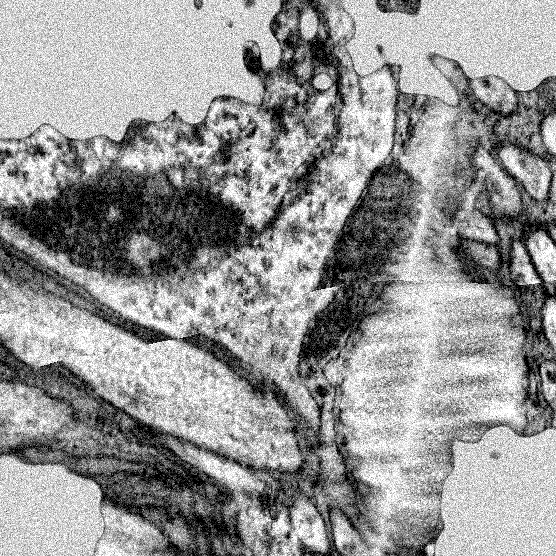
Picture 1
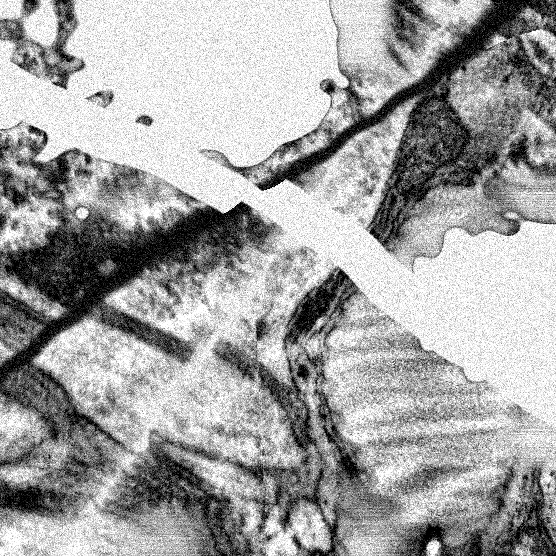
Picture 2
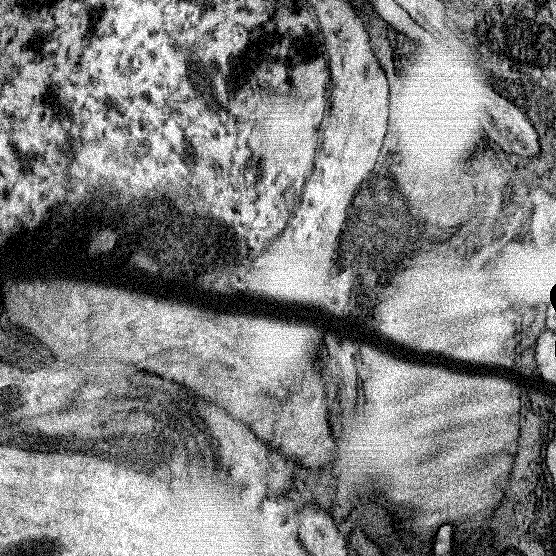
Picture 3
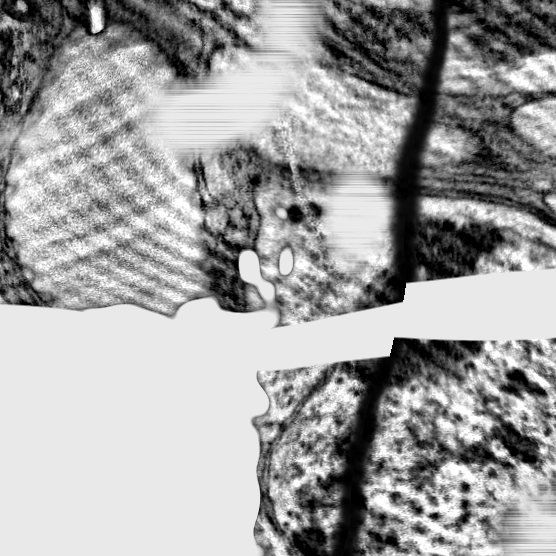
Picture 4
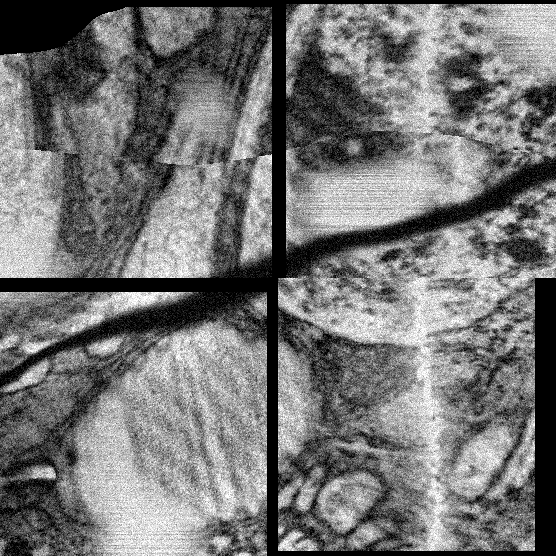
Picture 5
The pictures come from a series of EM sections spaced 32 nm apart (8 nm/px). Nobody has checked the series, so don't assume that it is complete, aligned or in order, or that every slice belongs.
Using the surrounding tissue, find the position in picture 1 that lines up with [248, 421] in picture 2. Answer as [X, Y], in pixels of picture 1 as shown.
[258, 429]

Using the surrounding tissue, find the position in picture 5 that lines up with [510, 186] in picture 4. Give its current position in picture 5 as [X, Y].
[243, 43]

